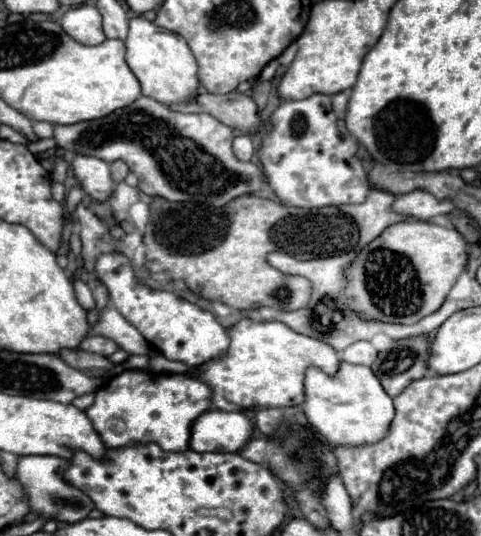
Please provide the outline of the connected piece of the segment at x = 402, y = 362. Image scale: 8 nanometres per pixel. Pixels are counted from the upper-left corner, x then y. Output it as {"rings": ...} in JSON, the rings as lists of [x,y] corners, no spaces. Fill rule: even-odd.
{"rings":[[[406,337],[392,341],[392,349],[378,355],[372,363],[374,375],[380,379],[384,391],[396,397],[410,385],[410,381],[428,375],[426,357],[430,357],[430,341],[426,337]]]}

